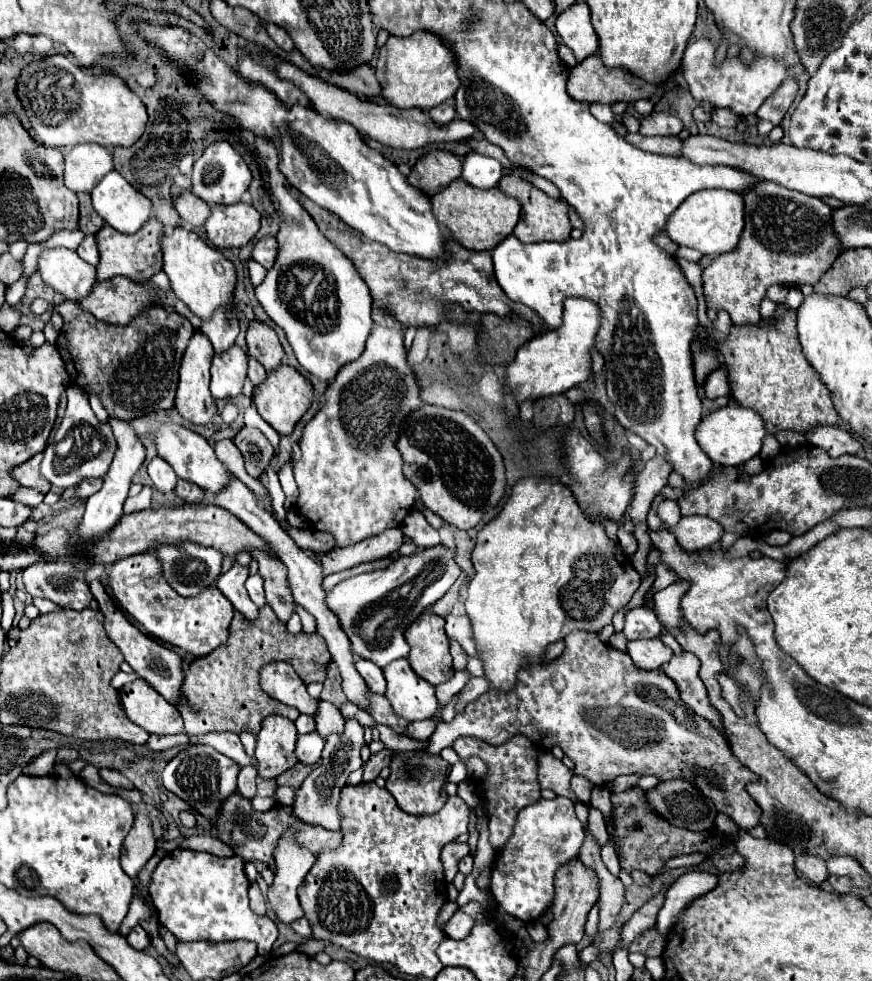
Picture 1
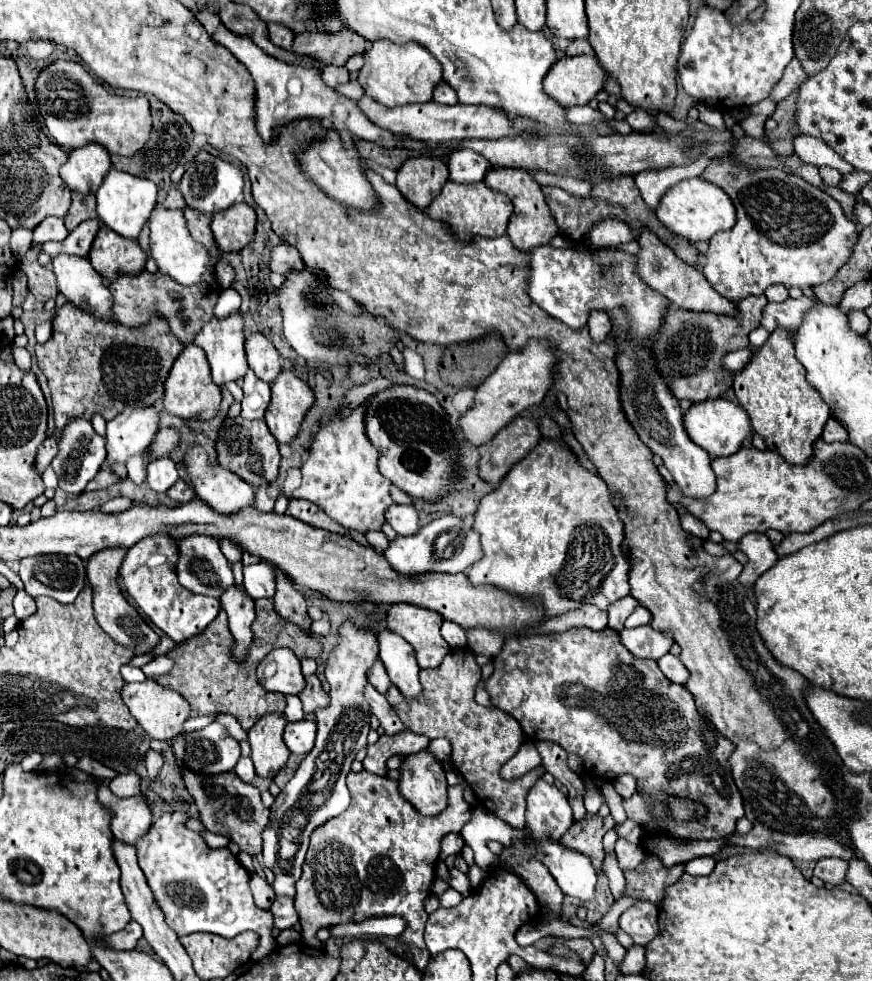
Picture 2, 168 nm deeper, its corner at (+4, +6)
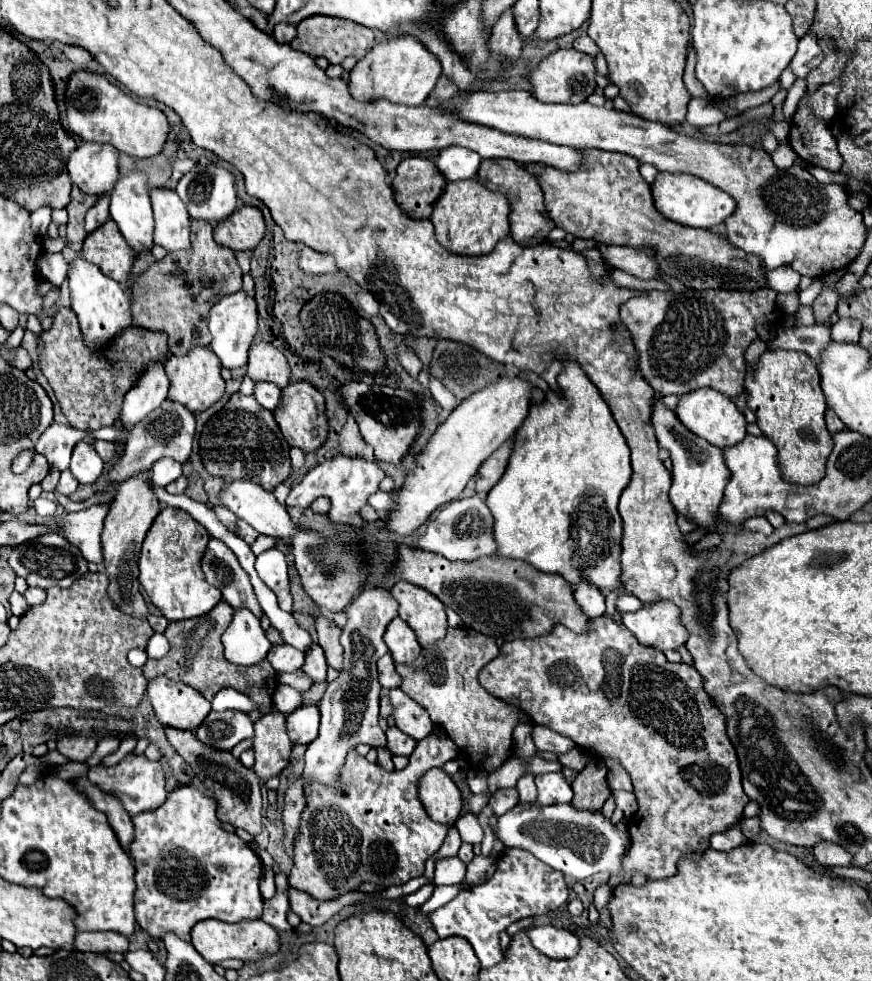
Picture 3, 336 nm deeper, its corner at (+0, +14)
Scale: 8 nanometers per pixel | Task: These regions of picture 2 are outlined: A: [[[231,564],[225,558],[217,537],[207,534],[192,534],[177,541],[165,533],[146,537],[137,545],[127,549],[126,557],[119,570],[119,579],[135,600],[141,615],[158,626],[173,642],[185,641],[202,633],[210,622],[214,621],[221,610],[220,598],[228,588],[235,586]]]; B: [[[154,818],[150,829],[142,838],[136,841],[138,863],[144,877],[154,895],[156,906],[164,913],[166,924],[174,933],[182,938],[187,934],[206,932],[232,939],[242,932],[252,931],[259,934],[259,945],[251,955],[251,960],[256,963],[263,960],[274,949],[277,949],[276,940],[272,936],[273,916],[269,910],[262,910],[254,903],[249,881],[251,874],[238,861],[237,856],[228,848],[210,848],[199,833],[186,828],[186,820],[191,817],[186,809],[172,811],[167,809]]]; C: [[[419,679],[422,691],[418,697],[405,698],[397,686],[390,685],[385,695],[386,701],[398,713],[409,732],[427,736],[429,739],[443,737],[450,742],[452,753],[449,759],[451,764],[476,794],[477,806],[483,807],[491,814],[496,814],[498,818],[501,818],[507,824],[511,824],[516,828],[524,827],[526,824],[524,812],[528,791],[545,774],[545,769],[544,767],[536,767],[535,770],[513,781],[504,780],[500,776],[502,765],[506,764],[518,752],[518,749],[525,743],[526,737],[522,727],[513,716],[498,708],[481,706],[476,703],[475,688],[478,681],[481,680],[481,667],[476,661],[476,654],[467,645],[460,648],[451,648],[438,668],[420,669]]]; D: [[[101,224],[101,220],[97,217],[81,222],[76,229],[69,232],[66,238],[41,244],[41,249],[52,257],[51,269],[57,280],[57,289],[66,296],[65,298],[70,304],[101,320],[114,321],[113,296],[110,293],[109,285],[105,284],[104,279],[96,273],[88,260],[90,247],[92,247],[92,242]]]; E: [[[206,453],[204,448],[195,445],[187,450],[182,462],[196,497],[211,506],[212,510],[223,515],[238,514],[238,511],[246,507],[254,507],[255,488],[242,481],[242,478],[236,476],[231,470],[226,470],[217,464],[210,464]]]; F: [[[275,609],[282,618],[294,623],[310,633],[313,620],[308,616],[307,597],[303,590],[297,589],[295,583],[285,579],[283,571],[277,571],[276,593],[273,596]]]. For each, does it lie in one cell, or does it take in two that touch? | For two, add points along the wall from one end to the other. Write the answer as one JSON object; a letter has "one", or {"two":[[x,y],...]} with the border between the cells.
{"A":{"two":[[179,541],[177,544],[178,559],[174,566],[177,579],[195,593],[219,598]]},"B":"one","C":"one","D":{"two":[[87,257],[59,253],[52,258]]},"E":"one","F":"one"}

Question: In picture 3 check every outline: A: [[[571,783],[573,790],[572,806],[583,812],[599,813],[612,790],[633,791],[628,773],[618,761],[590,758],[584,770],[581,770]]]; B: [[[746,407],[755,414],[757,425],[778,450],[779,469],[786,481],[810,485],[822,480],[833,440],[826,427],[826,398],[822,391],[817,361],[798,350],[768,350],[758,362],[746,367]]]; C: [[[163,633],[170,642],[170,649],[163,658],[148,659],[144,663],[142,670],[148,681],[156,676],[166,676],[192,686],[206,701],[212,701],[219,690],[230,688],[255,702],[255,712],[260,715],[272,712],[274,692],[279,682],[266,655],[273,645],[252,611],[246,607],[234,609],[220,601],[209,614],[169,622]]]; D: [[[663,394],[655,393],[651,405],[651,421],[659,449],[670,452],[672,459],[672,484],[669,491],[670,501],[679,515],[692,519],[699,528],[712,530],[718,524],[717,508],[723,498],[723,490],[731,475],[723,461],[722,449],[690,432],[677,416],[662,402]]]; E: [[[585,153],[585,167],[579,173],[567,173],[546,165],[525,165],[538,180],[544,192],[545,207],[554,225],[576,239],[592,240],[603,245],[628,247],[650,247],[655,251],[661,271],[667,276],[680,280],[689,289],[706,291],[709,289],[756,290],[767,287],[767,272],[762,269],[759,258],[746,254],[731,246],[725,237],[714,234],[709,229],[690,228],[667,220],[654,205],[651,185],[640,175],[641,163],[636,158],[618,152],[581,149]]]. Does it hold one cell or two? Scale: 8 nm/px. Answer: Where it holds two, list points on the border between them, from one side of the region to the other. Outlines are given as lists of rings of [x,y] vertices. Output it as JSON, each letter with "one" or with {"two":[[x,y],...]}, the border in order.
{"A":{"two":[[605,761],[607,768],[606,782],[611,788]]},"B":"one","C":{"two":[[234,609],[220,637],[223,656],[236,665],[250,665],[265,659]]},"D":"one","E":"one"}

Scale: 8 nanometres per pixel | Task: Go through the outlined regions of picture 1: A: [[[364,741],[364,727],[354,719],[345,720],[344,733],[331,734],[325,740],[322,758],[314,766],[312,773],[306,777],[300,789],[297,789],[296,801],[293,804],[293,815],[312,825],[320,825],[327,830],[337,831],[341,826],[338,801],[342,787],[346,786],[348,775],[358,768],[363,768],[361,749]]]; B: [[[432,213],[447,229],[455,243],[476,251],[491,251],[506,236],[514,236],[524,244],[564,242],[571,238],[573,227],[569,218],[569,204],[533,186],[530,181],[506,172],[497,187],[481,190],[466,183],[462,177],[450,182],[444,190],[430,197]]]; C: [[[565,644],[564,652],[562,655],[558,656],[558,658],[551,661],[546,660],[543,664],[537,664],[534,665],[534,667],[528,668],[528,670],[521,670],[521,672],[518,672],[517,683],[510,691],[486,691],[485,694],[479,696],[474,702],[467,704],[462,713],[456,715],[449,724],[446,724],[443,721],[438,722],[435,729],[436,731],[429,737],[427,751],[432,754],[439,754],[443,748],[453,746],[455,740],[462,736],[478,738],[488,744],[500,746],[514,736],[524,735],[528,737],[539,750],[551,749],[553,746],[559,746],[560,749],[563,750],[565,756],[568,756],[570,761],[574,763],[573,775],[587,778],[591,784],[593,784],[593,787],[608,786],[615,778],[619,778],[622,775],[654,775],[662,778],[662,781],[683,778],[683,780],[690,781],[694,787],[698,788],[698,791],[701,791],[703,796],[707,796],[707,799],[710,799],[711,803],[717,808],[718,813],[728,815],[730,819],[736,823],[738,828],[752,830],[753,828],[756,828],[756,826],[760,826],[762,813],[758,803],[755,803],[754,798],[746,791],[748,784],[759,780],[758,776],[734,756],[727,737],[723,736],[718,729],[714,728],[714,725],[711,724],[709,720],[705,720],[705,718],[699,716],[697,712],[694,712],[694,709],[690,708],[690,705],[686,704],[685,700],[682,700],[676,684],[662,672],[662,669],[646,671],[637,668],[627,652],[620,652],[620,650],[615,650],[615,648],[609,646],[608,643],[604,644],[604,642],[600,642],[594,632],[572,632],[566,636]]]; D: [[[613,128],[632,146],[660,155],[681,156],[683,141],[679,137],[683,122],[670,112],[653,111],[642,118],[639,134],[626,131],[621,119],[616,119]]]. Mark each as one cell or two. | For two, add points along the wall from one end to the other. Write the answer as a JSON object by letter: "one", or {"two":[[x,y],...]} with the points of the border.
{"A":"one","B":{"two":[[496,187],[513,197],[520,206],[519,220],[513,232]]},"C":"one","D":{"two":[[639,134],[647,136],[678,136]]}}

